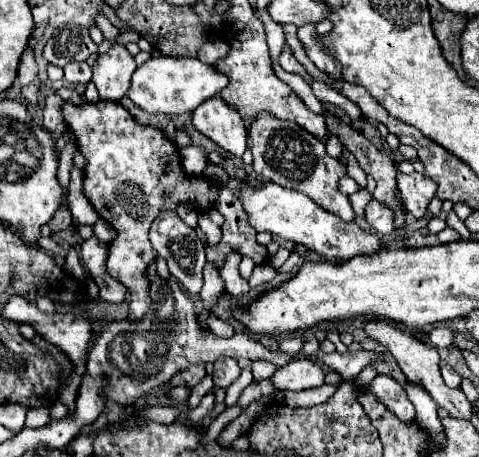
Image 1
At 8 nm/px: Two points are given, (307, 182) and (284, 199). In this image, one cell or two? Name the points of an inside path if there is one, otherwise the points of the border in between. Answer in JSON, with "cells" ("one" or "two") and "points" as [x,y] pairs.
{"cells":"two","points":[[263,183],[276,183],[284,188],[302,192],[302,194],[309,196],[316,204],[324,208],[324,210],[339,216],[346,222],[354,221]]}

